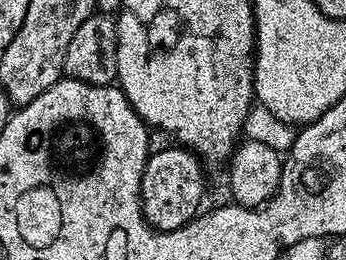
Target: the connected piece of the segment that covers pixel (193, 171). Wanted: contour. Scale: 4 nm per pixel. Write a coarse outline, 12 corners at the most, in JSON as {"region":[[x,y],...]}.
{"region":[[178,144],[150,155],[143,218],[176,230],[200,213],[207,182]]}

